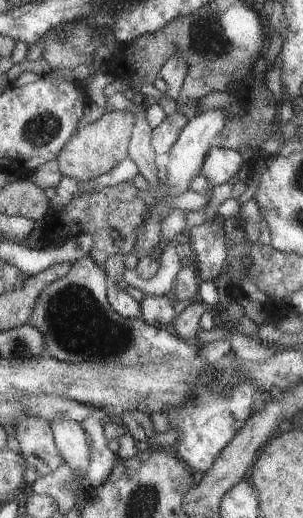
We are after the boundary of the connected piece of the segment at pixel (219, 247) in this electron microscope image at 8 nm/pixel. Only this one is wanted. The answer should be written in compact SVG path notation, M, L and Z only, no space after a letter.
M216 218L212 224L200 224L186 229L195 257L193 265L200 281L214 282L221 274L226 251L221 221Z

